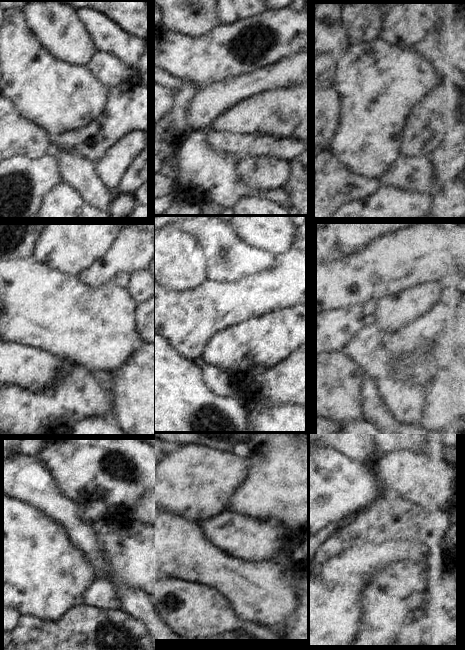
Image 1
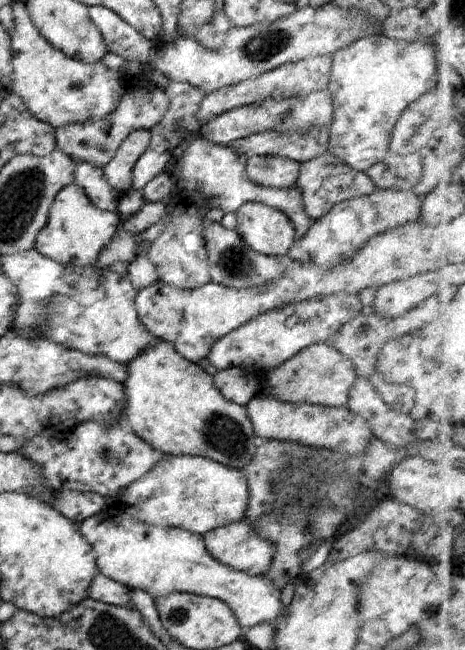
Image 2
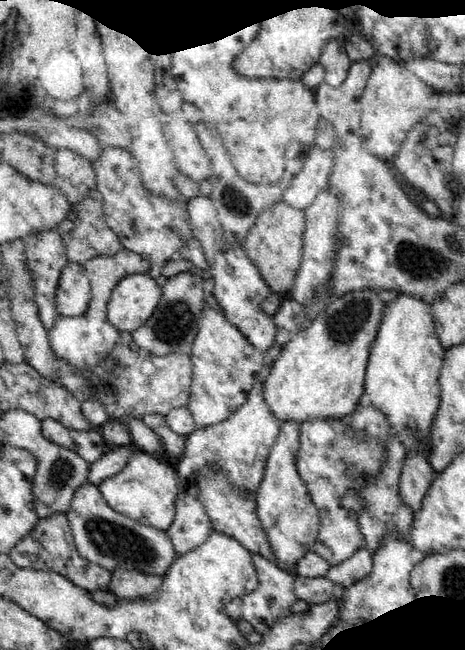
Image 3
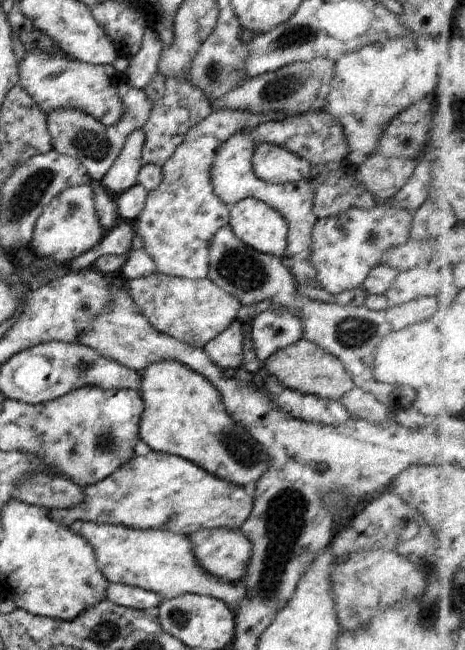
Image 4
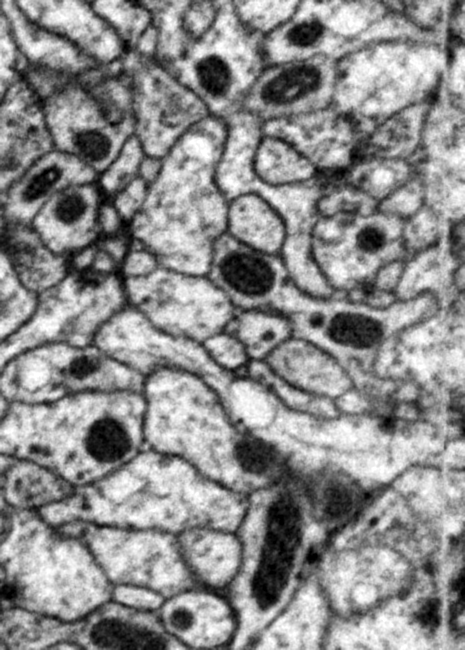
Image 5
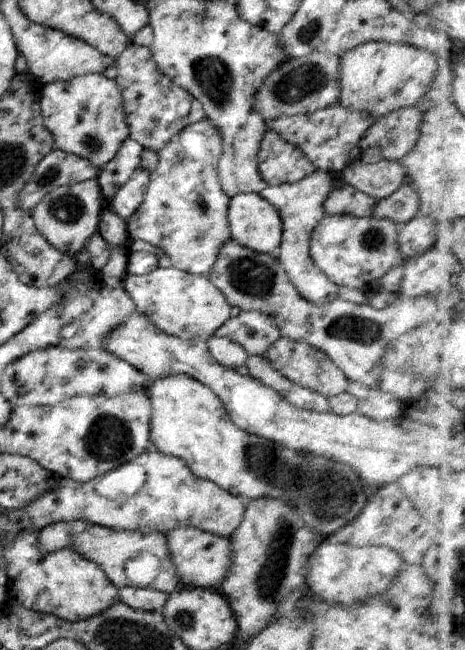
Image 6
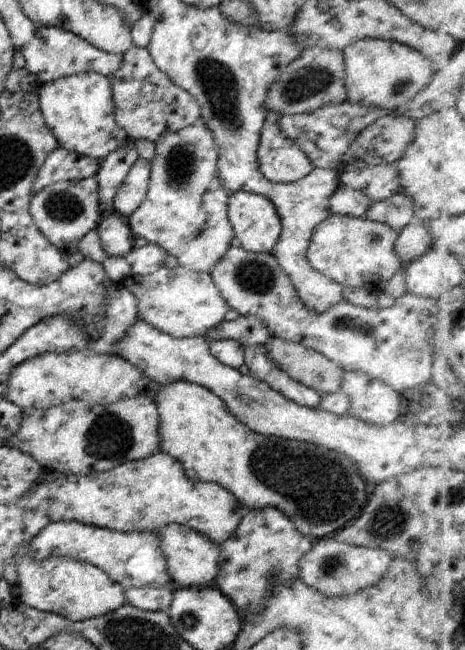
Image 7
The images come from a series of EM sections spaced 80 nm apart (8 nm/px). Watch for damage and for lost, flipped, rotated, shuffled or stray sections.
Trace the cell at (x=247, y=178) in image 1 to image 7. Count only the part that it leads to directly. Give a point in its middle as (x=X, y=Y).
(x=278, y=159)

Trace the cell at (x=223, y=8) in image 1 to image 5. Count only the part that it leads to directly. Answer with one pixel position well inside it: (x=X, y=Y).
(x=263, y=8)

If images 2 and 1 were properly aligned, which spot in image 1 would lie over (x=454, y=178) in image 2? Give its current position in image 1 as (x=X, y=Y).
(x=459, y=181)

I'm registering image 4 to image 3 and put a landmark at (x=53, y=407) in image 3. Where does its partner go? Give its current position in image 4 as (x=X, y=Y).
(x=160, y=142)

